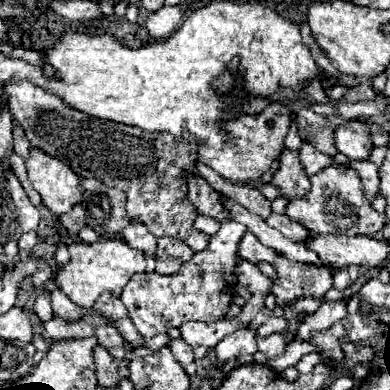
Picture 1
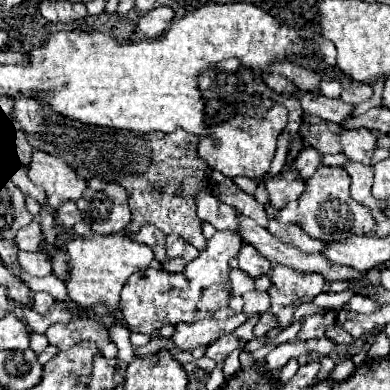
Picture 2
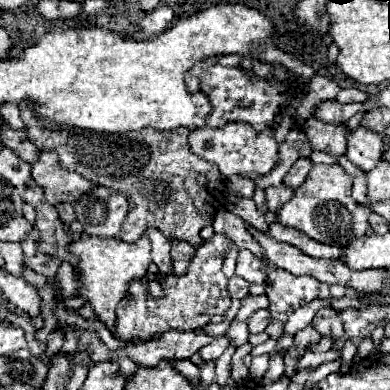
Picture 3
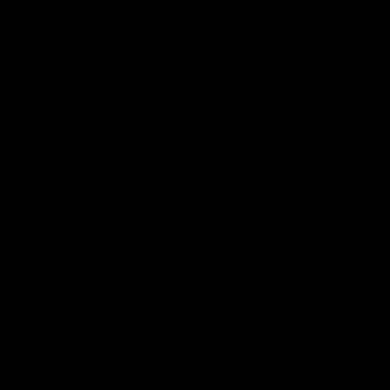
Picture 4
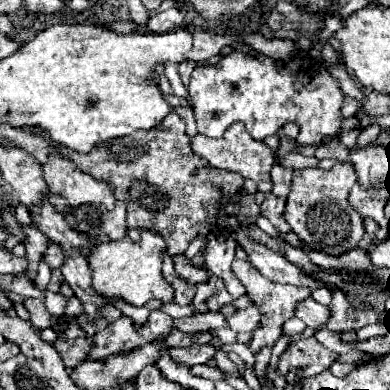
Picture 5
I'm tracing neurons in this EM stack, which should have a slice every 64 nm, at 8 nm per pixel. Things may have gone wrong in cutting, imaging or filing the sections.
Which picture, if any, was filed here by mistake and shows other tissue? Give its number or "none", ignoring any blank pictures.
none

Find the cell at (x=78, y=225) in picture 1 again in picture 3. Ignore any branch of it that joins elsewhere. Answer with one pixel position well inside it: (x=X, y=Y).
(x=67, y=213)

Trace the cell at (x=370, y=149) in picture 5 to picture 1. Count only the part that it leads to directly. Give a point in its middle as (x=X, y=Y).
(x=353, y=139)

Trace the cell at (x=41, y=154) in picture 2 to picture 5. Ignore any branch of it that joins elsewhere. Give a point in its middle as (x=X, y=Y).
(x=61, y=176)

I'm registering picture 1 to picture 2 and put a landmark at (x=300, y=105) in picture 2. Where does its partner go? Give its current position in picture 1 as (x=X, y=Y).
(x=299, y=107)

